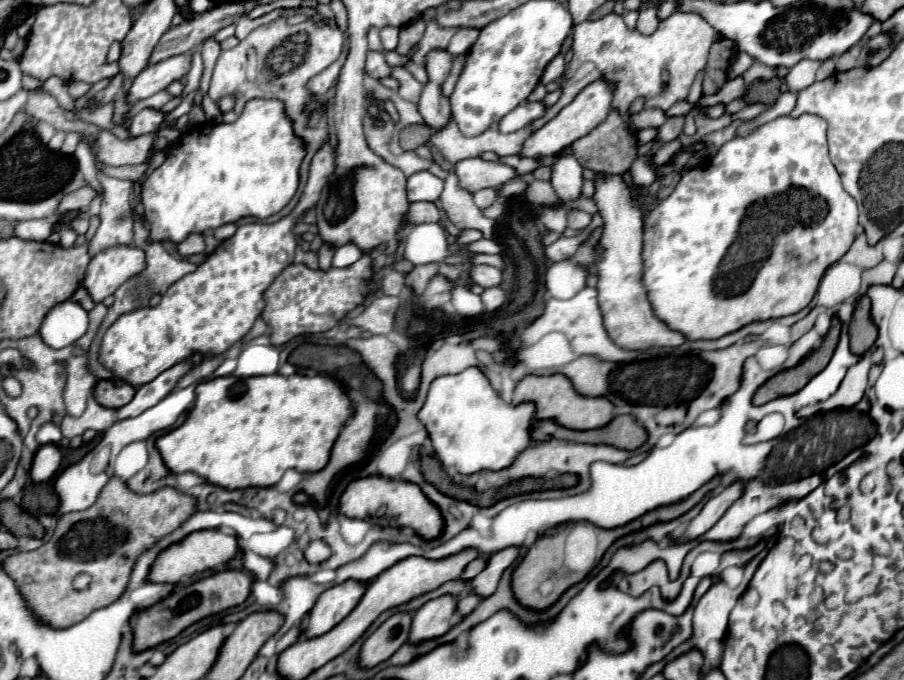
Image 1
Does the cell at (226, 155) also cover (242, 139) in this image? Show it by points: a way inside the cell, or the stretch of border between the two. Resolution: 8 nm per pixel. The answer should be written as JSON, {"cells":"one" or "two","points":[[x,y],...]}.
{"cells":"one","points":[[240,154]]}

